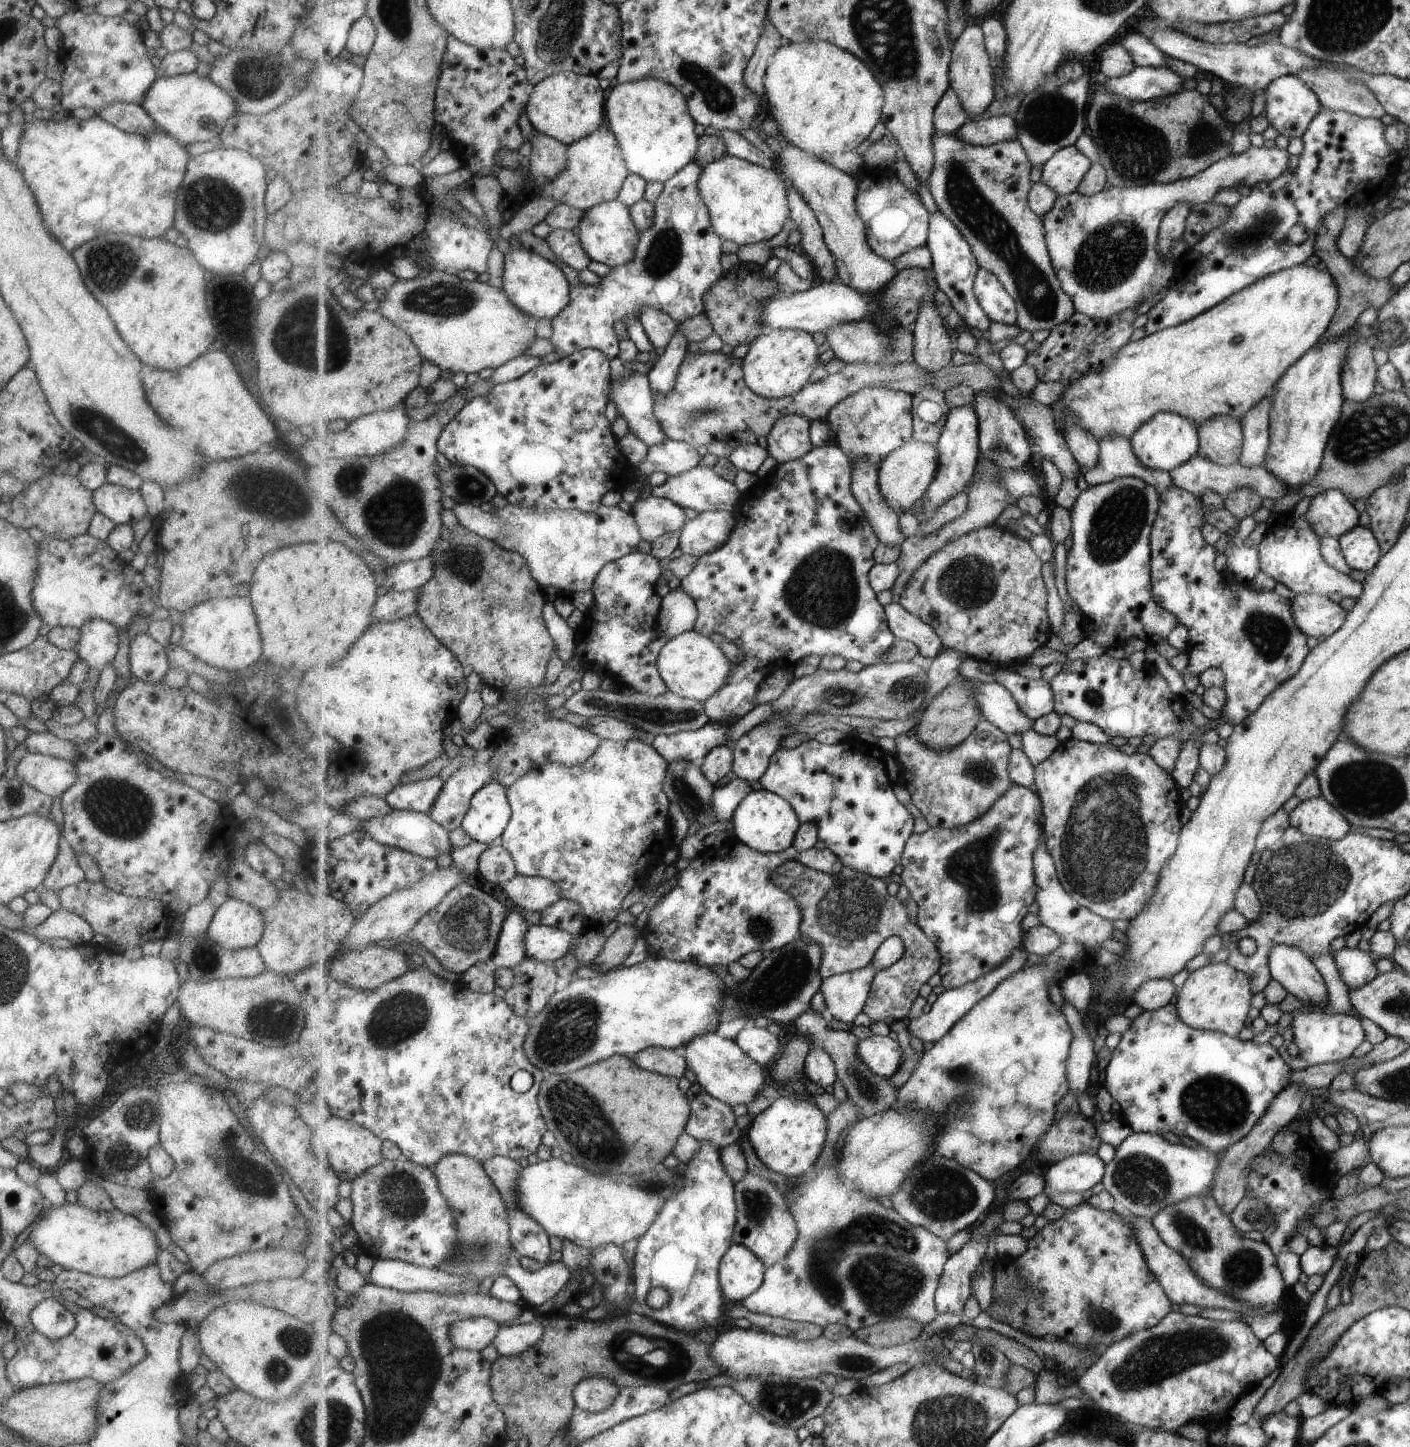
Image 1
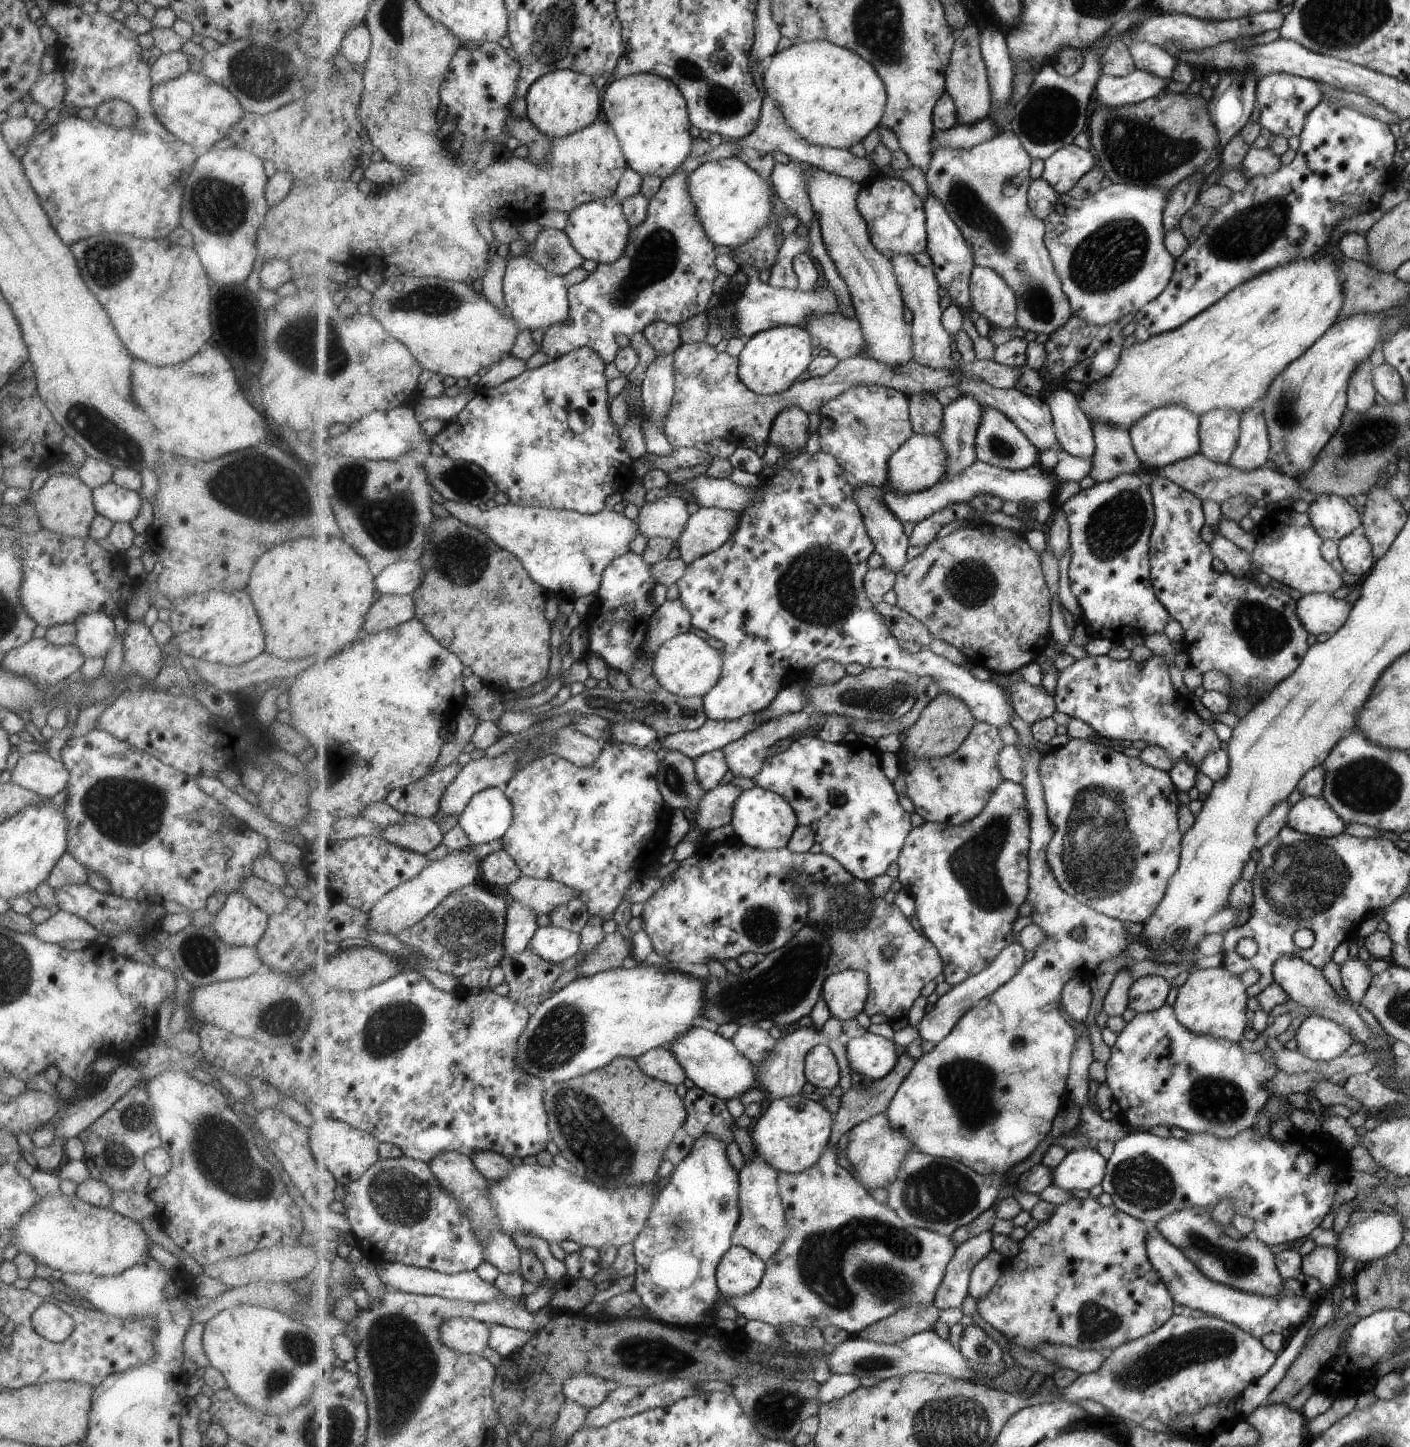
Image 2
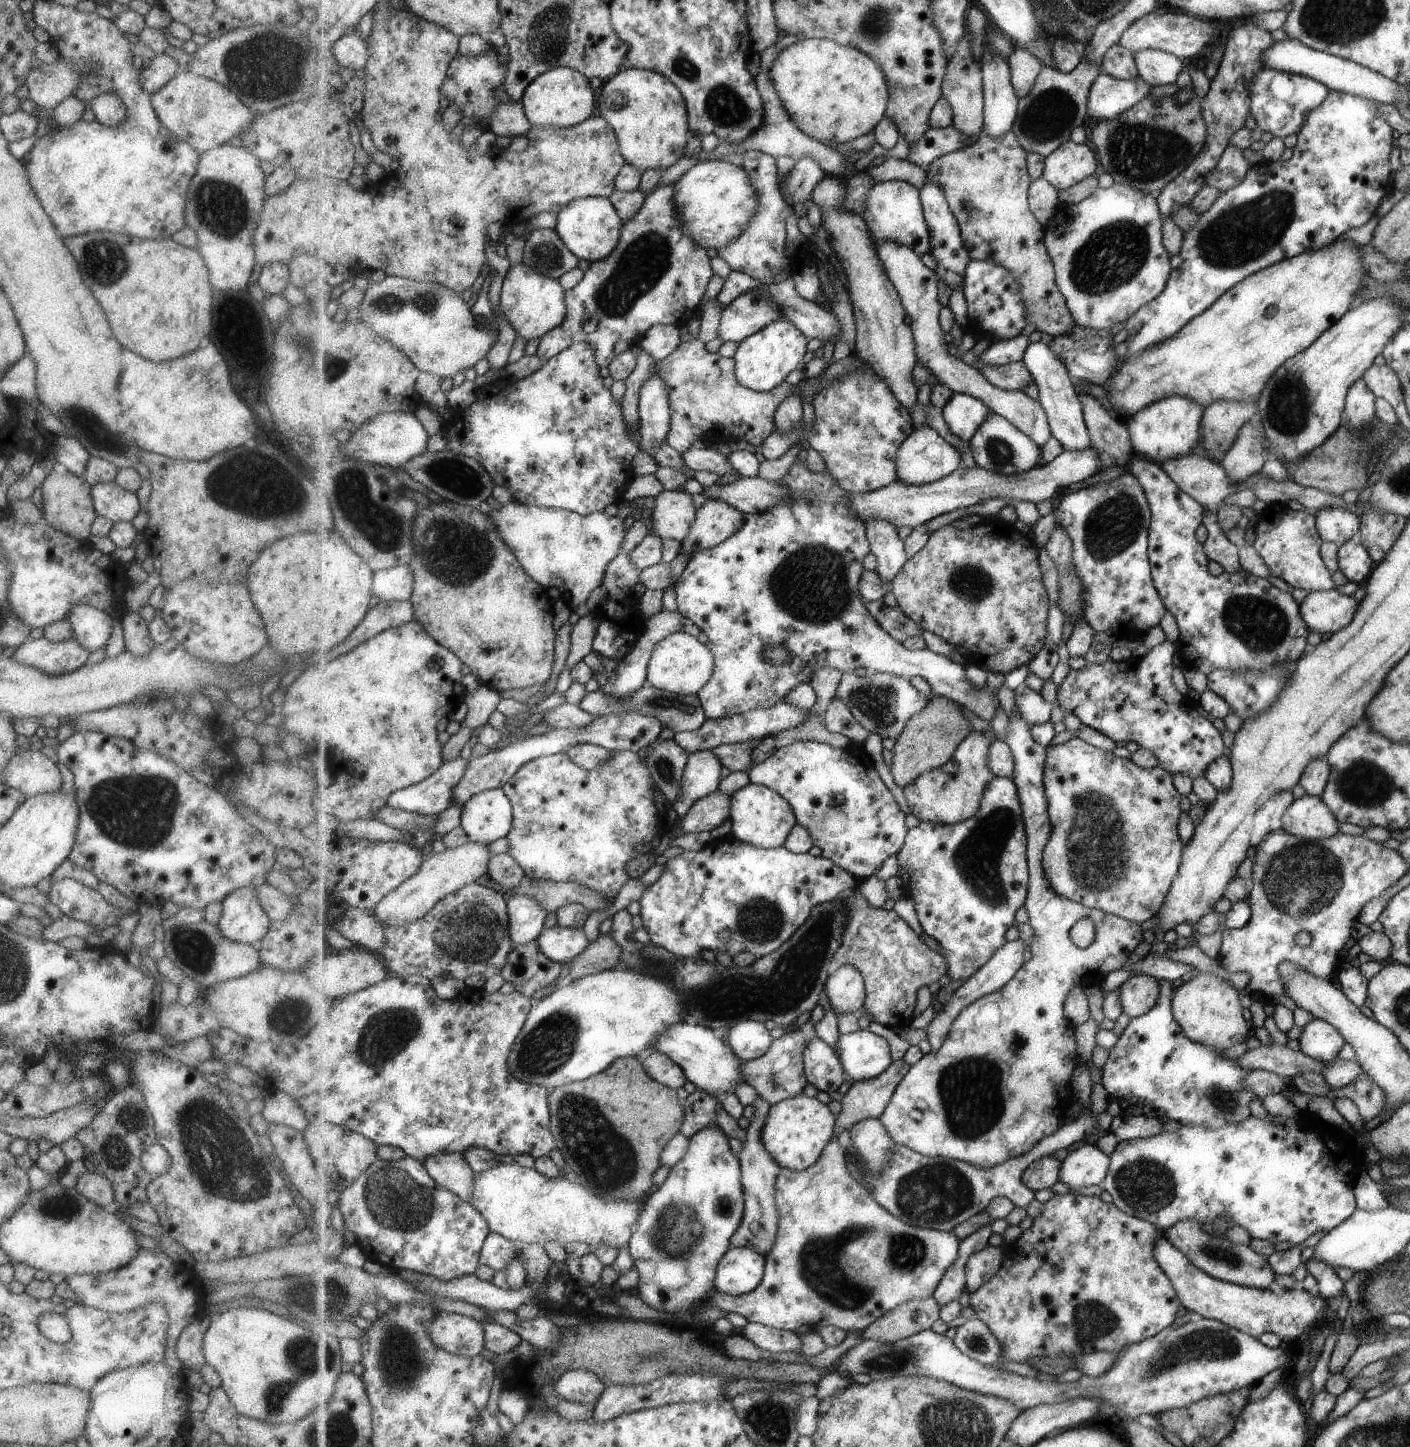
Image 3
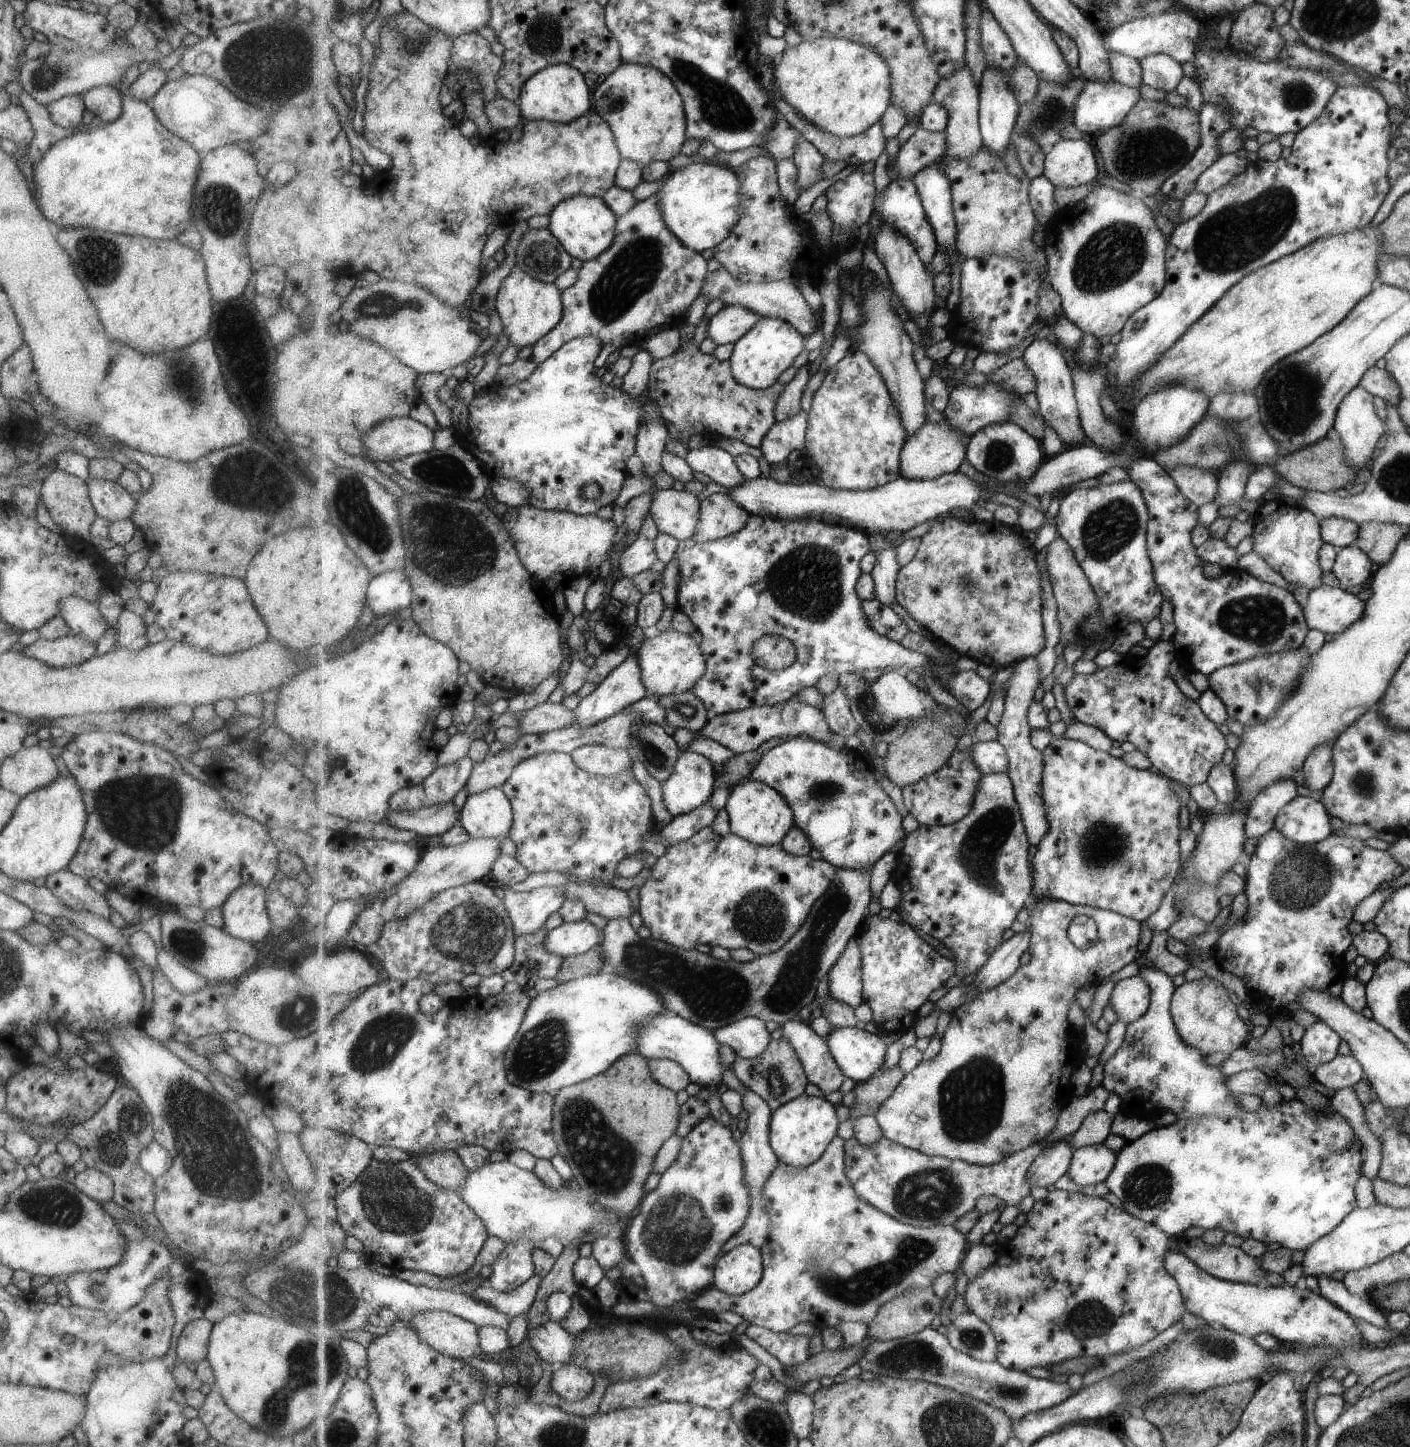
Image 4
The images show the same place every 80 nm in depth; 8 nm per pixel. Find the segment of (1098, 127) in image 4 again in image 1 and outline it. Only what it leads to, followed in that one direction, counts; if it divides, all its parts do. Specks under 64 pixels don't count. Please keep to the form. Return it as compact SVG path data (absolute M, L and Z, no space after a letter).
M1136 65L1128 72L1117 78L1104 77L1103 83L1112 93L1131 99L1146 101L1165 99L1181 91L1185 78L1165 67L1142 67Z

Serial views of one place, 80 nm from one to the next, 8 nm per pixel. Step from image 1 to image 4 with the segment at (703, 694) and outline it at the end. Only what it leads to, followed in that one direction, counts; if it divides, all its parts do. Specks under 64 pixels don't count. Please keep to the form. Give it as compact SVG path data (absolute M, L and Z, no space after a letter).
M668 628L656 637L644 639L633 647L633 653L638 654L643 682L649 694L653 696L691 691L708 667L700 644L697 644L689 634L677 632L672 628Z

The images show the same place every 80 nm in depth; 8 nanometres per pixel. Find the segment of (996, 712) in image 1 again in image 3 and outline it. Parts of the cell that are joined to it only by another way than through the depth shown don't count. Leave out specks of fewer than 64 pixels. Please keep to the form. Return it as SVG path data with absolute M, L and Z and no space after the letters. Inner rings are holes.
M796 459L791 464L788 473L779 482L792 490L793 494L790 503L775 505L765 512L746 513L744 527L725 540L724 543L718 544L708 551L697 551L674 586L677 594L678 610L709 638L712 643L709 648L716 656L716 670L709 682L697 694L702 700L708 718L724 719L725 717L732 717L750 710L771 708L773 705L785 701L786 694L790 693L792 688L801 683L810 682L817 670L823 667L836 668L844 673L863 667L869 672L893 673L909 677L910 679L913 677L926 678L927 682L930 682L932 686L934 695L949 697L951 700L957 701L963 707L971 710L979 718L991 722L1000 708L999 698L987 687L976 687L968 679L967 667L962 664L958 657L936 654L929 649L916 651L908 649L904 643L893 638L881 626L881 623L873 616L873 613L869 612L864 596L860 594L860 582L866 571L864 560L872 552L872 544L868 537L866 522L854 511L850 503L850 492L842 487L840 480L827 467L826 462L822 471L813 472L813 470L809 470L806 459ZM777 647L783 647L786 650L788 659L782 662L782 666L771 666L771 664L766 662L766 651Z

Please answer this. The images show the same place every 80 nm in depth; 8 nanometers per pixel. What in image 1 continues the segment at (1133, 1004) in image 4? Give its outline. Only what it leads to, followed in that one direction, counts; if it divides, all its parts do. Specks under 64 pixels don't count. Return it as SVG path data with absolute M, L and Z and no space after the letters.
M1151 979L1138 987L1132 995L1131 1003L1135 1003L1143 1011L1152 1011L1169 1004L1175 987L1170 979Z

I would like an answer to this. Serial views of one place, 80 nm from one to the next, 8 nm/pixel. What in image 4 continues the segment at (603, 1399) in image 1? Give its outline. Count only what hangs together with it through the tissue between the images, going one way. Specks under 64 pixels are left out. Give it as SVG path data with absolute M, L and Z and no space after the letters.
M565 1364L554 1368L551 1388L561 1398L580 1401L591 1394L597 1377L589 1370L575 1364Z

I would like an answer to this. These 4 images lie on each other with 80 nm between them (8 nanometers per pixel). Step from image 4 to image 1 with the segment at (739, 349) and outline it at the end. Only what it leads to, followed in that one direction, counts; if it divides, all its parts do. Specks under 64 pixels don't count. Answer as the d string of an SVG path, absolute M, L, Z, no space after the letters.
M772 329L766 331L760 337L755 339L748 355L744 360L744 379L759 396L764 396L768 399L780 399L791 395L796 395L803 387L807 387L811 374L815 372L819 364L819 345L815 342L815 338L810 332L799 329Z

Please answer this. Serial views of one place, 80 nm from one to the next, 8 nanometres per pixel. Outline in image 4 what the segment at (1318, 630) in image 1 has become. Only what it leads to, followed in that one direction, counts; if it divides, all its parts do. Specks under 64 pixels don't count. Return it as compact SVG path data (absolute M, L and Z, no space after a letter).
M1321 585L1308 592L1304 615L1310 629L1339 635L1363 615L1364 608L1364 601L1358 595Z

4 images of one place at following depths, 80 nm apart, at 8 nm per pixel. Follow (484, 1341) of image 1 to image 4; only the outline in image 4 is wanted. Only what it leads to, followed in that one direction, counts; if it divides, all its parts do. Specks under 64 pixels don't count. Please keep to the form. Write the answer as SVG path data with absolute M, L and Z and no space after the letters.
M421 1311L411 1318L410 1325L427 1344L447 1356L477 1358L484 1352L480 1326L463 1317L445 1311Z

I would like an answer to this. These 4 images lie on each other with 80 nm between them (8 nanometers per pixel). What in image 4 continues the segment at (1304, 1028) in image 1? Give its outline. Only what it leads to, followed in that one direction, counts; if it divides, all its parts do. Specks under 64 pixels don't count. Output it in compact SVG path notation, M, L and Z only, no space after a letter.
M1324 1021L1310 1024L1300 1039L1300 1055L1309 1069L1329 1062L1337 1054L1339 1035Z

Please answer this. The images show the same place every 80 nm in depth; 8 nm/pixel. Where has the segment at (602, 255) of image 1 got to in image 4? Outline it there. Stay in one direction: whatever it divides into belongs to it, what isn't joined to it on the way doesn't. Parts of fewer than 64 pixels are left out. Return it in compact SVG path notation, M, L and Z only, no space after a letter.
M575 195L560 202L549 215L551 232L565 245L573 258L581 261L597 258L613 246L618 216L602 197Z

